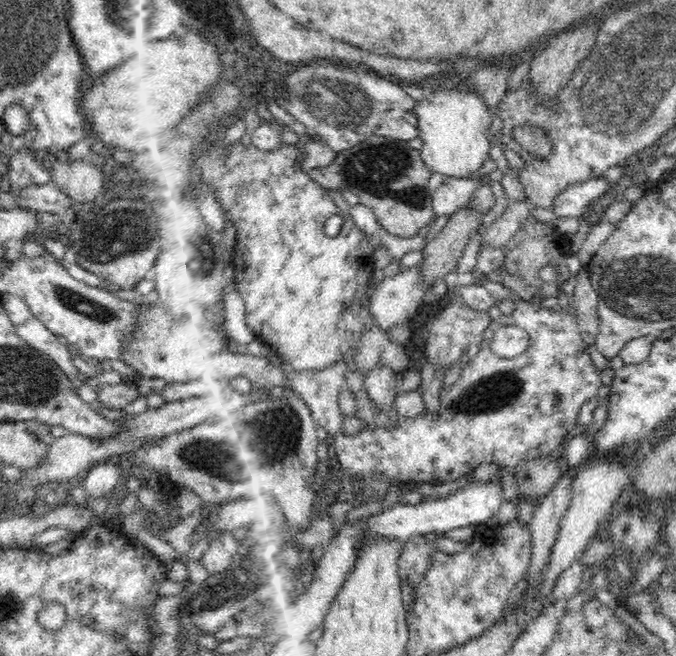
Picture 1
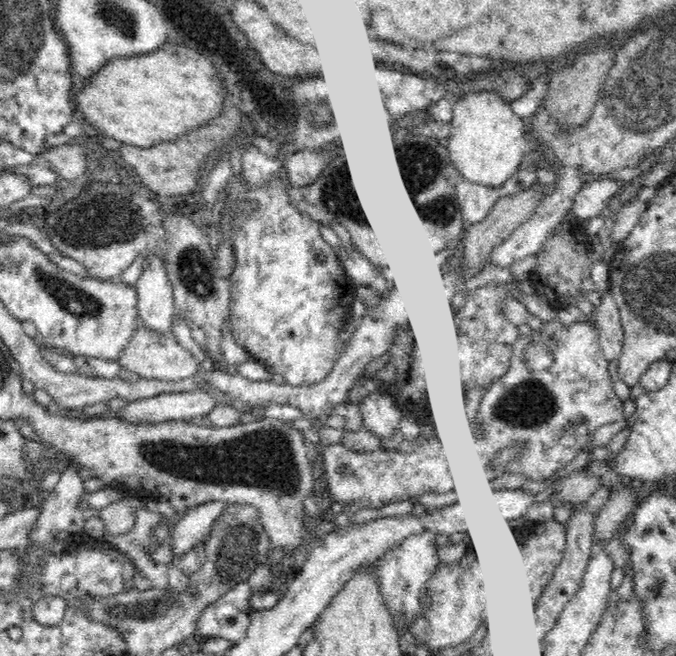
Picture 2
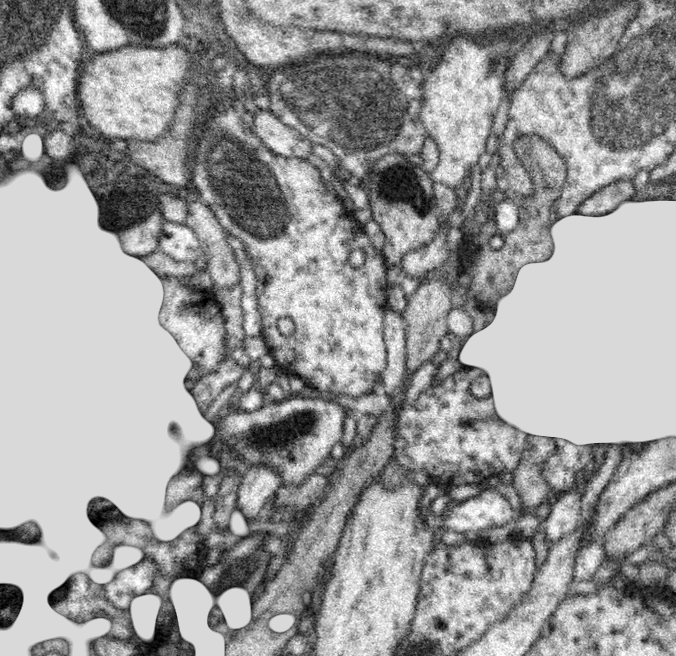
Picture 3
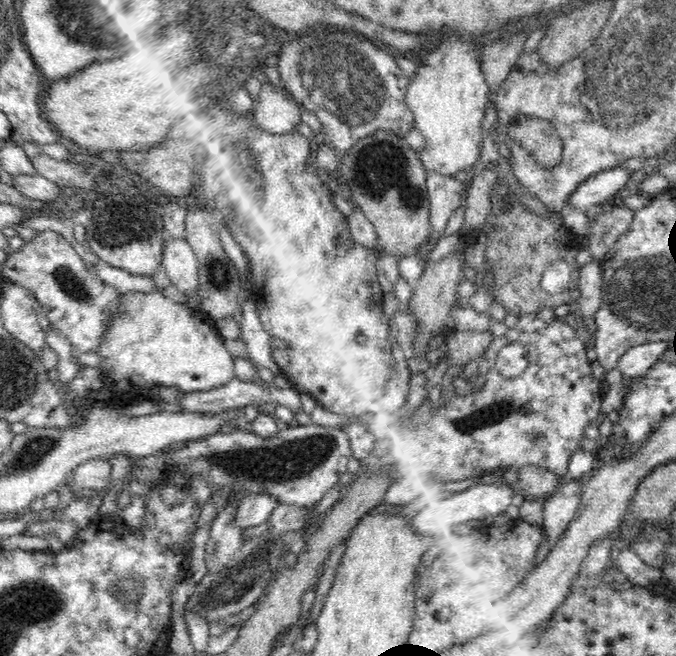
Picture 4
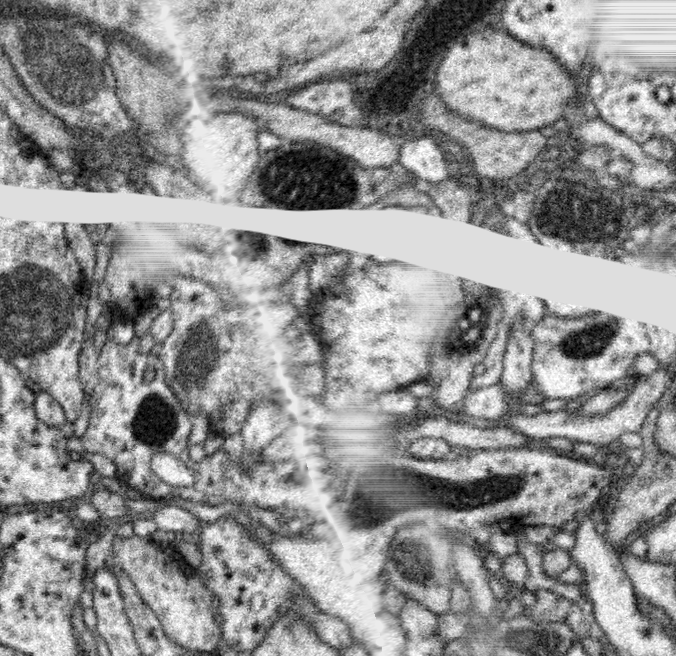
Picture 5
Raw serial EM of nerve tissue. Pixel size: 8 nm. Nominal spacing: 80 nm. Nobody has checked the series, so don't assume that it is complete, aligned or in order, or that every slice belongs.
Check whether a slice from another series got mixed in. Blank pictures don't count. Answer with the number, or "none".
none

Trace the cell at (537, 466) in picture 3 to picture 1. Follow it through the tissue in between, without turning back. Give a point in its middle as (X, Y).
(536, 480)

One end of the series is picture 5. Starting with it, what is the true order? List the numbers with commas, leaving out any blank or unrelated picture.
5, 2, 1, 4, 3

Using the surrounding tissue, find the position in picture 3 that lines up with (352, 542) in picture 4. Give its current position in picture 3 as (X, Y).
(349, 539)

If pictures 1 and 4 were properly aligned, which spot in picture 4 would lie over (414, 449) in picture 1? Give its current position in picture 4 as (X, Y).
(424, 458)

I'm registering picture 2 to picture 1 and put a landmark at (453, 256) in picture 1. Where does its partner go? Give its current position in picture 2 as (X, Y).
(480, 270)

